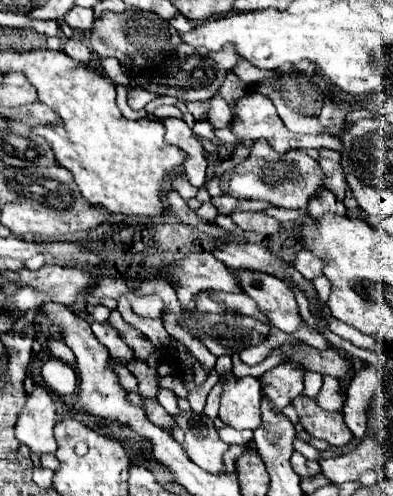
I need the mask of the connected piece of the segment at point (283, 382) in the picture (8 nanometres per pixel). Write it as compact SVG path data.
M282 362L276 368L268 370L262 378L260 378L266 396L272 400L274 408L278 408L278 412L290 404L296 396L302 394L304 390L304 370L294 364L294 362Z

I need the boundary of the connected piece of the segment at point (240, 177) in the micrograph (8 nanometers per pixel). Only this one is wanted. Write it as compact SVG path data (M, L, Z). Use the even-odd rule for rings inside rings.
M260 138L254 142L250 156L238 164L234 170L226 172L222 176L220 188L226 194L238 196L238 198L252 198L252 200L266 200L280 208L308 208L310 198L318 196L318 192L324 188L324 174L316 160L312 160L302 150L290 150L290 152L276 152L266 138Z

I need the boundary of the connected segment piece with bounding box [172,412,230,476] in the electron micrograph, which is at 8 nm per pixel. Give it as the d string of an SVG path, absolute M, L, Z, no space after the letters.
M182 412L174 420L178 422L178 428L172 432L172 436L184 448L188 458L210 474L226 474L224 452L230 448L230 444L220 440L212 420L194 412Z

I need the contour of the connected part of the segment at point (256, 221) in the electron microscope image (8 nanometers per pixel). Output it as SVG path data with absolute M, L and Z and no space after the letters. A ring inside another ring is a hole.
M234 212L230 214L230 218L234 220L234 224L238 224L238 228L246 230L246 232L260 232L264 236L270 236L274 232L280 230L280 222L264 212Z

